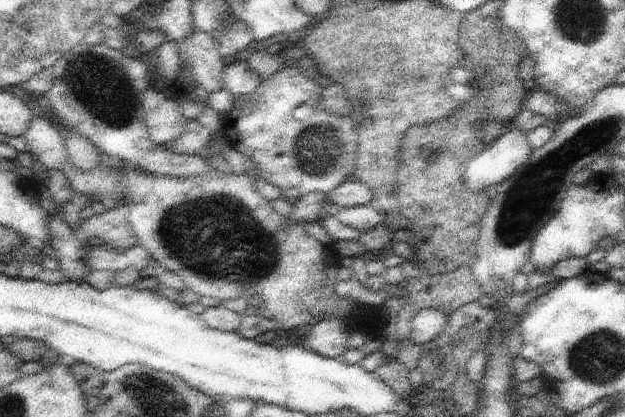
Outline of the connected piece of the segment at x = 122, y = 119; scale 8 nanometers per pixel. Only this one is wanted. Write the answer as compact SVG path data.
M78 44L71 52L65 53L53 66L55 81L46 94L54 113L62 118L75 132L82 134L111 159L122 160L145 172L177 178L193 178L213 170L207 155L179 154L155 144L149 136L142 105L145 91L149 88L147 67L141 61L125 57L121 51L111 49L106 44Z

